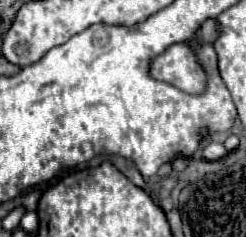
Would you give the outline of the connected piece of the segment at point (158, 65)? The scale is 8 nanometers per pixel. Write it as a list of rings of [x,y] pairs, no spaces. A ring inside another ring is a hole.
[[[178,42],[154,56],[150,60],[150,76],[172,84],[186,94],[202,94],[208,82],[206,68],[190,42]]]

